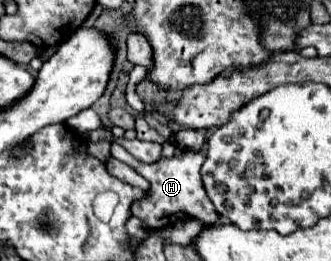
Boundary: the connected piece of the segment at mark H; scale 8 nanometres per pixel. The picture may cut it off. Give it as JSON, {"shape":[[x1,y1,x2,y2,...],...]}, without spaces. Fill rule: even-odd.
{"shape":[[121,145,111,147,111,155,123,163,127,163,131,169,135,169,141,177,145,177,151,183,151,189,147,193,147,197,143,197,141,201,137,201,133,205,133,215,139,217,143,223,147,223,149,229,163,229,167,225,173,225,179,219,199,219,205,225,215,225,221,215,217,213,215,205,211,203,211,199,205,193,203,187,203,179,201,179,201,165,205,161,205,151,183,151,179,157,171,157,165,159,161,157,157,163,147,165,137,161,131,153,127,153]]}

